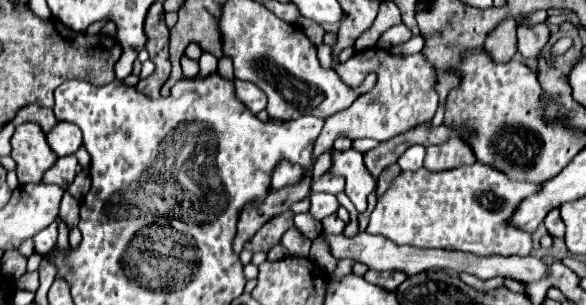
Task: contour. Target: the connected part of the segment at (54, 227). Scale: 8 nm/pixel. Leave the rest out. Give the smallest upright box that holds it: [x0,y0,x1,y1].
[32,222,58,254]

